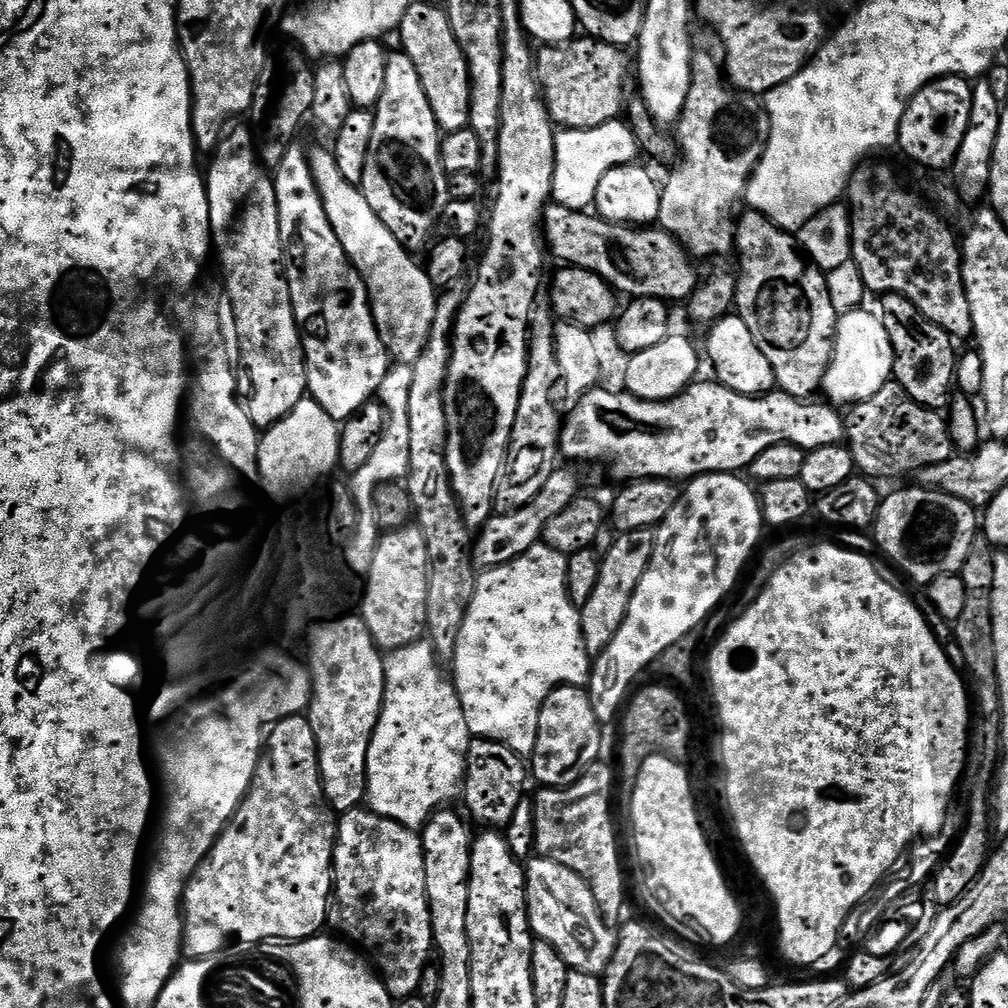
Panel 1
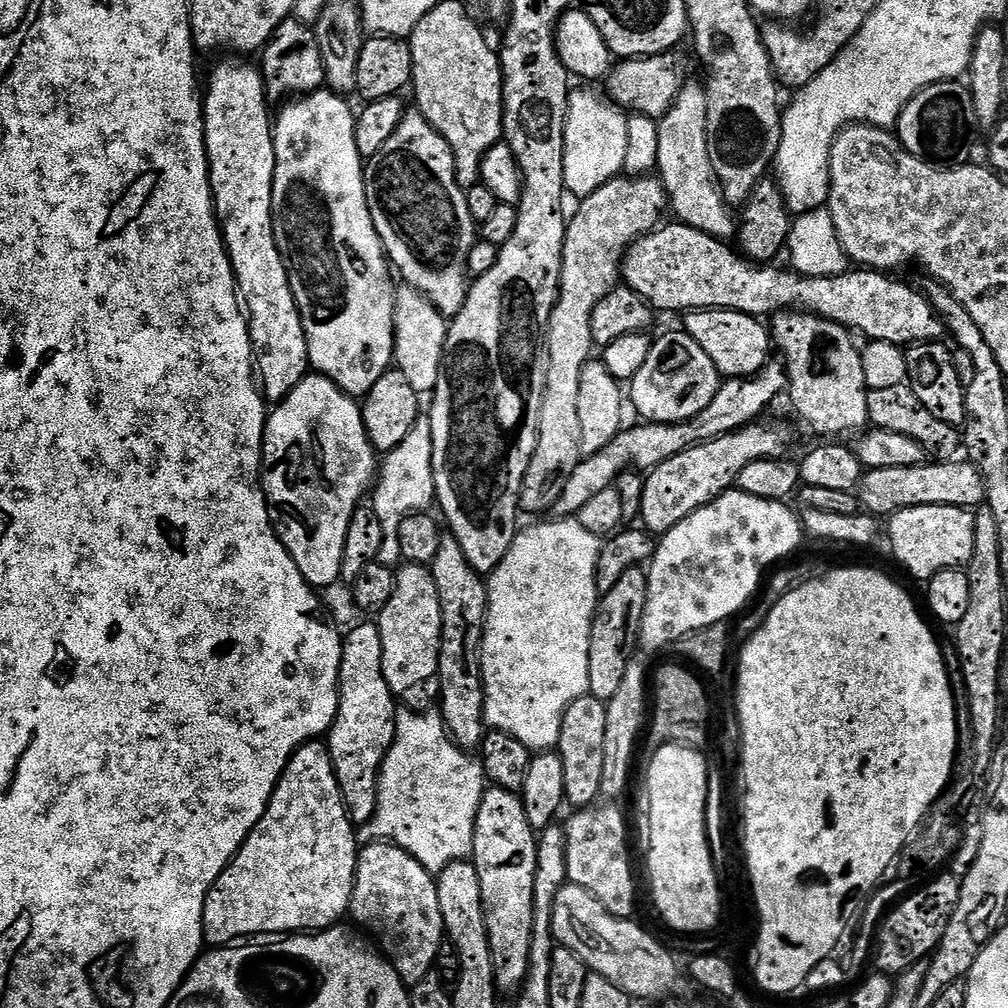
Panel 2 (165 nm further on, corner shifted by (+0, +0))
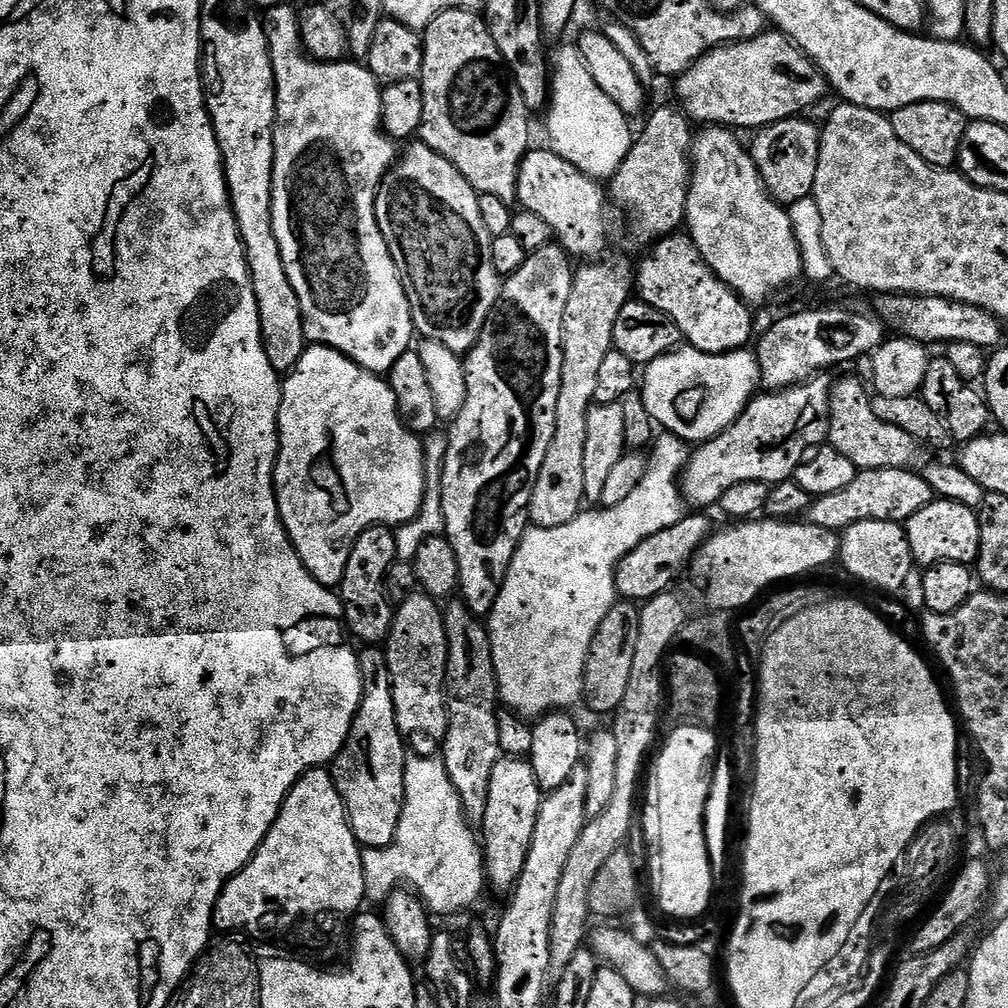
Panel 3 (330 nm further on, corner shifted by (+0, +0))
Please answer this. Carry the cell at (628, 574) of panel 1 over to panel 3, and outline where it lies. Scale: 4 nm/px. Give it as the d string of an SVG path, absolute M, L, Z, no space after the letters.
M621 599L602 618L594 638L590 642L590 650L584 667L583 703L598 715L614 714L622 706L622 698L626 698L626 685L630 683L630 670L634 663L634 649L638 642L638 618L640 608L633 601Z

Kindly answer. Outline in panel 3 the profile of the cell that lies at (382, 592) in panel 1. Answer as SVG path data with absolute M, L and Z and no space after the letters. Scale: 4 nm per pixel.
M419 590L399 601L392 617L386 651L398 730L415 755L435 756L441 751L448 729L444 691L444 679L448 673L448 639L441 605Z

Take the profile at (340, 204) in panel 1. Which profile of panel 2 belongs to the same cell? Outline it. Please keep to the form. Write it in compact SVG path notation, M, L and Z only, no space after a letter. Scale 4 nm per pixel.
M400 286L396 290L394 326L396 327L395 367L410 381L410 386L421 394L436 390L444 357L444 343L448 337L449 321L416 288Z

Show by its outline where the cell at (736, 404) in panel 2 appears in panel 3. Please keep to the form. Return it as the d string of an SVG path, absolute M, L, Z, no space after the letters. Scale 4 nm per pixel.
M832 304L829 308L808 308L805 312L792 312L774 321L765 330L760 345L755 345L760 383L770 392L795 388L814 376L827 373L827 368L848 364L859 356L871 357L885 339L886 325L872 310L859 312L856 308L839 308Z

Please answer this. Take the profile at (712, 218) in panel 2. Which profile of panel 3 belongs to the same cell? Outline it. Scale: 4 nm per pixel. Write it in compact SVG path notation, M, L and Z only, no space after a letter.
M704 126L695 133L690 153L692 178L684 218L687 235L691 236L708 269L741 300L755 306L766 303L775 292L801 279L804 267L788 208L768 193L758 174L758 166L752 161L751 151L745 145L743 148L736 136L739 135L735 131L723 126Z

